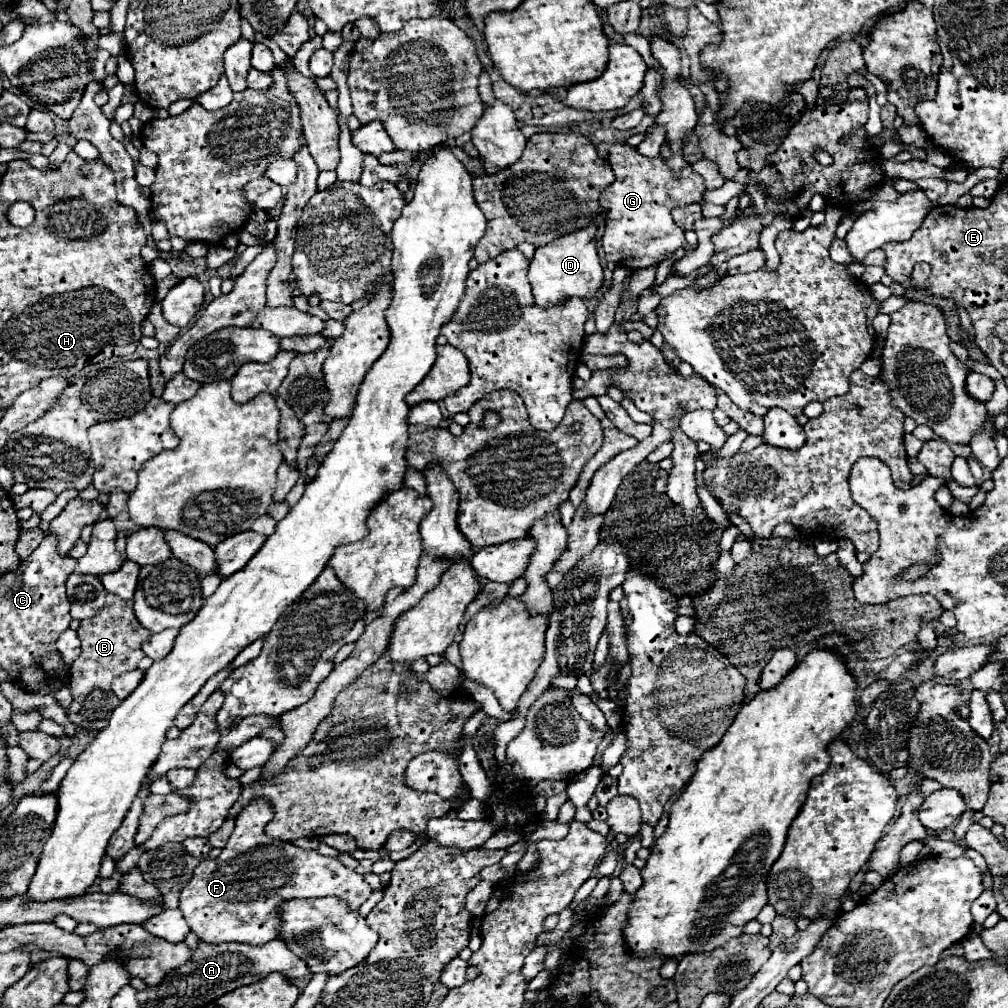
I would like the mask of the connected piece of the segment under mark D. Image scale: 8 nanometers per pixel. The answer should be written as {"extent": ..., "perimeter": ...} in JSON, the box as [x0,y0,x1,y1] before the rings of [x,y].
{"extent":[528,225,602,307],"perimeter":[[[588,225],[572,235],[564,235],[544,247],[538,247],[530,261],[528,279],[538,307],[554,307],[572,297],[594,297],[602,287],[602,267],[596,253],[596,225]]]}

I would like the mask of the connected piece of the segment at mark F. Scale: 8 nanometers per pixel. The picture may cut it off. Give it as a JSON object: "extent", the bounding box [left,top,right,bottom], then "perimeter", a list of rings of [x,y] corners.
{"extent":[180,799,372,945],"perimeter":[[[264,799],[252,801],[236,819],[236,829],[232,831],[226,847],[216,859],[204,859],[196,869],[188,885],[180,891],[180,911],[184,913],[190,931],[198,935],[202,943],[248,943],[248,945],[264,945],[276,937],[280,937],[280,903],[296,899],[296,897],[338,897],[348,903],[348,907],[358,909],[370,895],[372,889],[362,875],[354,869],[344,867],[334,857],[324,857],[312,849],[300,849],[294,843],[276,841],[264,835],[266,823],[272,819],[272,807]]]}

